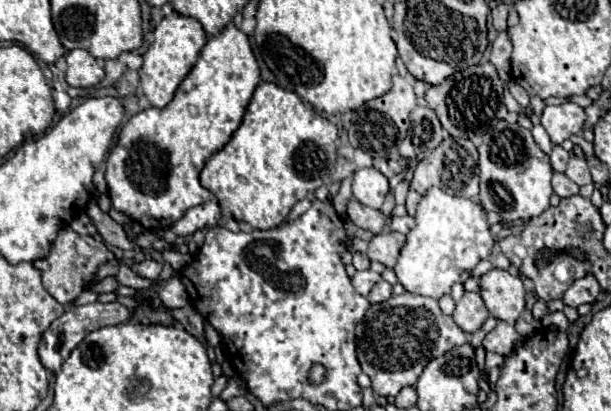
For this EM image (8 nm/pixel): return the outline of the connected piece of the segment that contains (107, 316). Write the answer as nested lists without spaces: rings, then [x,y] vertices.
[[[94,302],[94,304],[84,304],[84,306],[76,306],[74,310],[66,312],[62,316],[62,322],[64,326],[62,328],[56,328],[52,324],[52,328],[48,328],[44,334],[42,334],[42,340],[40,340],[40,346],[38,346],[38,356],[42,360],[42,364],[58,374],[58,368],[62,368],[66,356],[70,356],[70,352],[84,340],[84,336],[92,330],[98,330],[102,326],[110,326],[110,324],[122,324],[122,322],[128,322],[132,318],[132,310],[122,306],[120,302],[110,302],[110,304],[102,304],[102,302]]]

